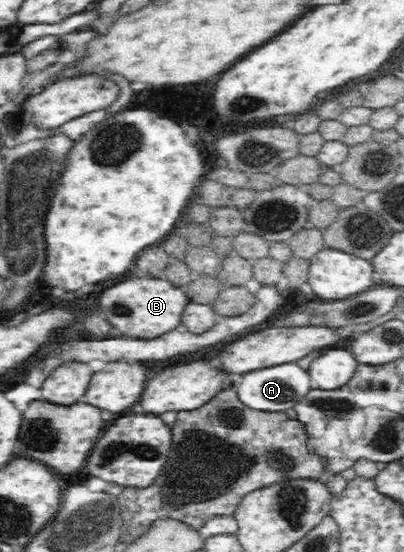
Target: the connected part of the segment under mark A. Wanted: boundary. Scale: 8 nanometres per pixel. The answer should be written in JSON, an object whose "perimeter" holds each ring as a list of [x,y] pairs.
{"perimeter":[[[282,364],[282,366],[272,366],[253,370],[244,373],[244,380],[238,384],[237,395],[240,401],[252,410],[266,413],[278,413],[295,408],[300,402],[304,402],[306,394],[310,392],[311,378],[308,369],[300,367],[298,364]]]}

